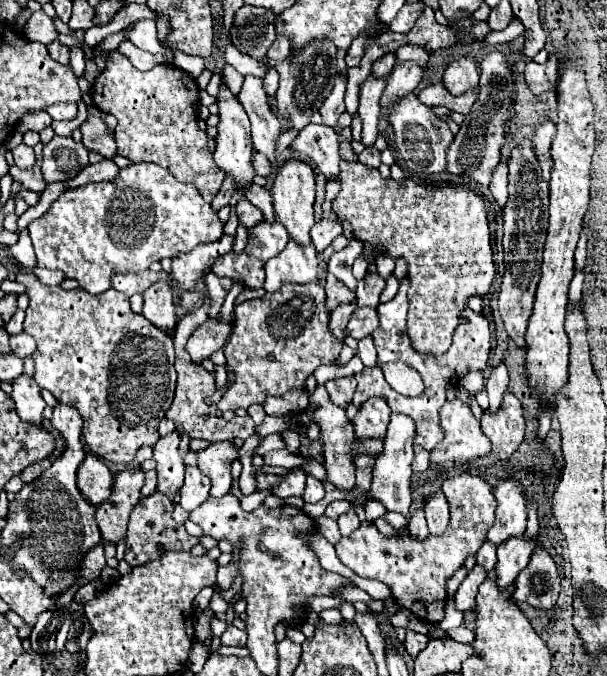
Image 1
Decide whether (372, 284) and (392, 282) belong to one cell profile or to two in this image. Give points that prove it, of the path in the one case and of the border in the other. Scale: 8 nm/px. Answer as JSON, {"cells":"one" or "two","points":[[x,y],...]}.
{"cells":"two","points":[[381,304],[379,299],[381,293],[383,292],[387,284],[386,281]]}

